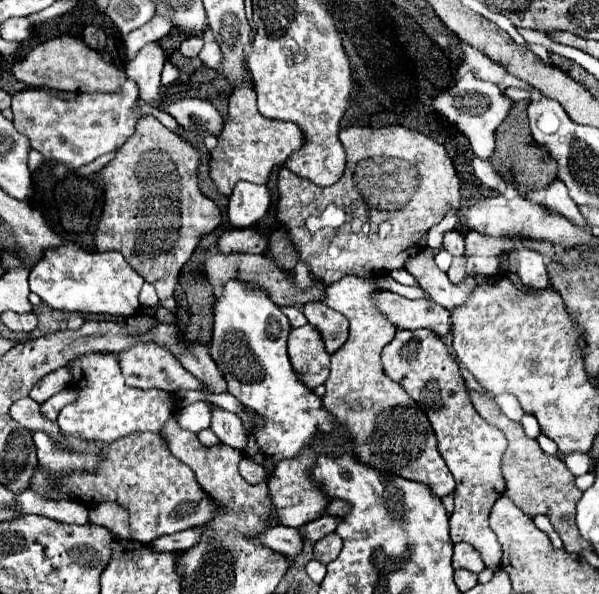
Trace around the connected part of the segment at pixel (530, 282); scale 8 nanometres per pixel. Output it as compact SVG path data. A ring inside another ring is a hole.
M517 251L517 277L529 291L541 291L549 285L549 275L543 265L543 257L537 251Z

